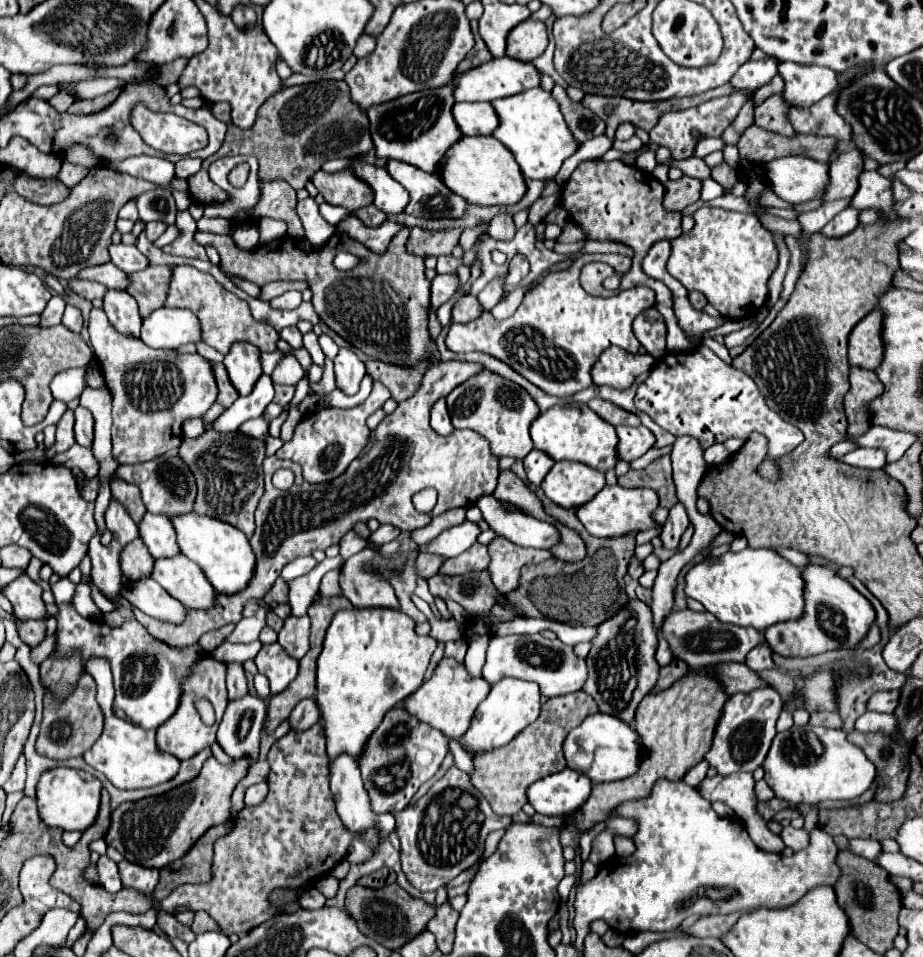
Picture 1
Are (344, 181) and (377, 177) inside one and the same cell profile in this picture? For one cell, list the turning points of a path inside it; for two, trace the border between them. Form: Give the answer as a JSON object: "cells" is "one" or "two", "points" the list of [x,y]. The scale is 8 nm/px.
{"cells":"two","points":[[321,171],[335,174],[336,172],[341,172],[345,169],[351,169],[353,175],[358,177],[358,180],[365,182],[372,189],[373,203]]}

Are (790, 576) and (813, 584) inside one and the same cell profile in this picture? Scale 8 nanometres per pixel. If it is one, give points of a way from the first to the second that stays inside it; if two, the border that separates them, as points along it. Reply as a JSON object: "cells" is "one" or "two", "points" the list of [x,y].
{"cells":"two","points":[[764,632],[772,624],[796,620],[796,618],[802,615],[804,611],[804,579],[801,575],[801,569]]}

